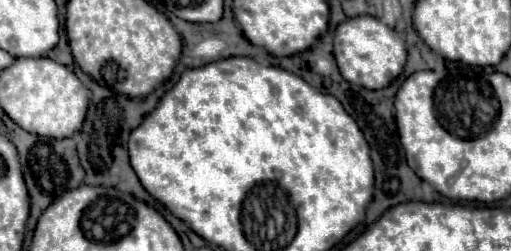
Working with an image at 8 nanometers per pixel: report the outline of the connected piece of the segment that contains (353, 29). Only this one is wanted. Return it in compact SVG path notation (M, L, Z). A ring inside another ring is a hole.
M374 16L348 18L336 28L334 36L334 58L338 70L350 84L360 84L368 90L386 88L406 64L406 44L404 40L386 24Z

